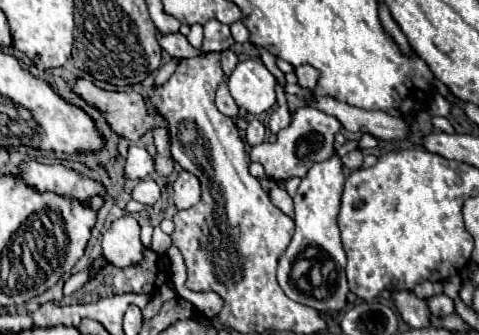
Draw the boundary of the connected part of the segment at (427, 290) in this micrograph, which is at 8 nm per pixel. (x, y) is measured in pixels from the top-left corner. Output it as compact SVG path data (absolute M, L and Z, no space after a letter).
M426 281L426 283L416 285L416 287L414 287L414 293L416 293L420 299L428 299L428 297L432 297L432 295L442 293L442 285L440 285L440 283L430 283L430 281Z

